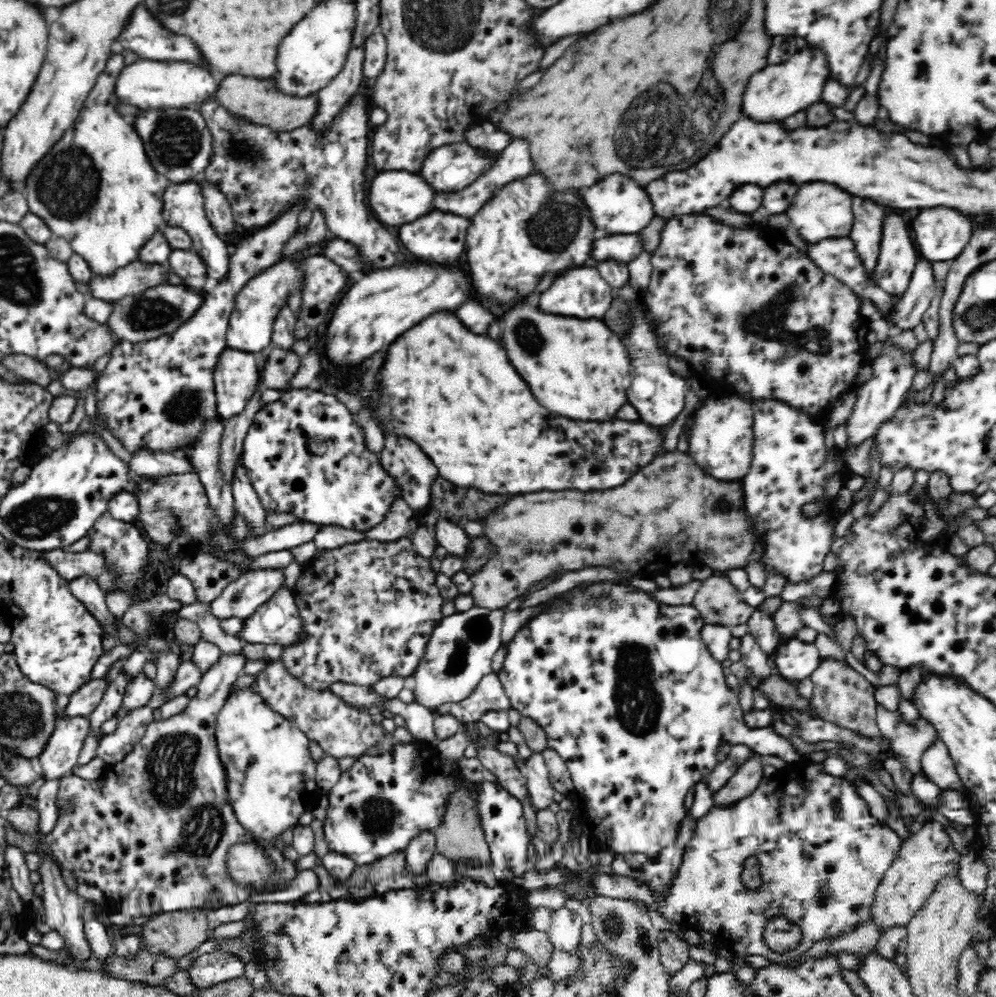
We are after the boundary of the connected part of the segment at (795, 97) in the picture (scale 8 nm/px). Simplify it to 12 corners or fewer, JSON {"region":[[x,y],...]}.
{"region":[[806,46],[750,76],[741,113],[784,122],[821,102],[830,78]]}

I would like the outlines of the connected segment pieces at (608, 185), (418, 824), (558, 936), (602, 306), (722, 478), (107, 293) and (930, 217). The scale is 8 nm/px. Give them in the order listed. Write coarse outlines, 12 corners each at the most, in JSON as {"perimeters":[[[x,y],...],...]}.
{"perimeters":[[[633,180],[579,195],[598,235],[636,235],[655,218]],[[362,754],[327,792],[324,842],[370,864],[438,826],[458,763]],[[552,912],[546,933],[556,950],[576,956],[581,948],[580,914]],[[594,265],[568,270],[540,294],[546,314],[605,317],[614,290]],[[712,396],[686,453],[703,474],[743,482],[754,460],[751,405]],[[134,261],[93,275],[89,296],[112,302],[167,282],[168,264]],[[922,210],[909,225],[919,257],[954,261],[974,230],[964,215]]]}

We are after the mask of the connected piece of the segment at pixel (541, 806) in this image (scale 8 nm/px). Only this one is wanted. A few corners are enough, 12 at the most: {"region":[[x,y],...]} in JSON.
{"region":[[542,753],[522,766],[532,805],[549,809],[552,776]]}

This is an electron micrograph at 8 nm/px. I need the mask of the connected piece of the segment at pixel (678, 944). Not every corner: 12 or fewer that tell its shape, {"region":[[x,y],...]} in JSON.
{"region":[[661,930],[659,952],[674,975],[690,959],[691,948],[676,932]]}

